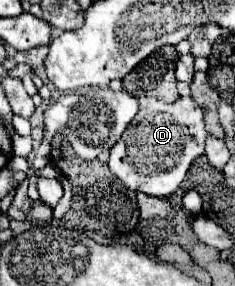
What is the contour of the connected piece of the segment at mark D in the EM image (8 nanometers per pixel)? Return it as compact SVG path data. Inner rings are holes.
M140 97L138 103L138 115L110 149L108 167L130 191L164 199L182 185L192 161L204 153L204 113L190 97L180 97L174 103L164 103L156 97Z

